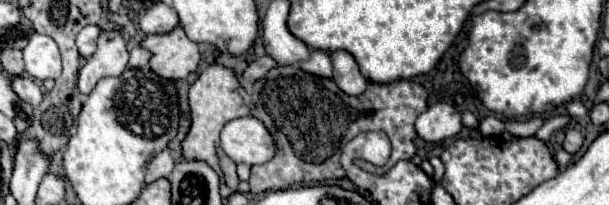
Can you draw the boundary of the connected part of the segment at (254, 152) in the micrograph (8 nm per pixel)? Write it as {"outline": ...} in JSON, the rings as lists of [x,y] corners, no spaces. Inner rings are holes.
{"outline":[[[253,116],[237,118],[221,130],[221,148],[235,164],[265,164],[275,156],[275,142],[265,124]]]}

